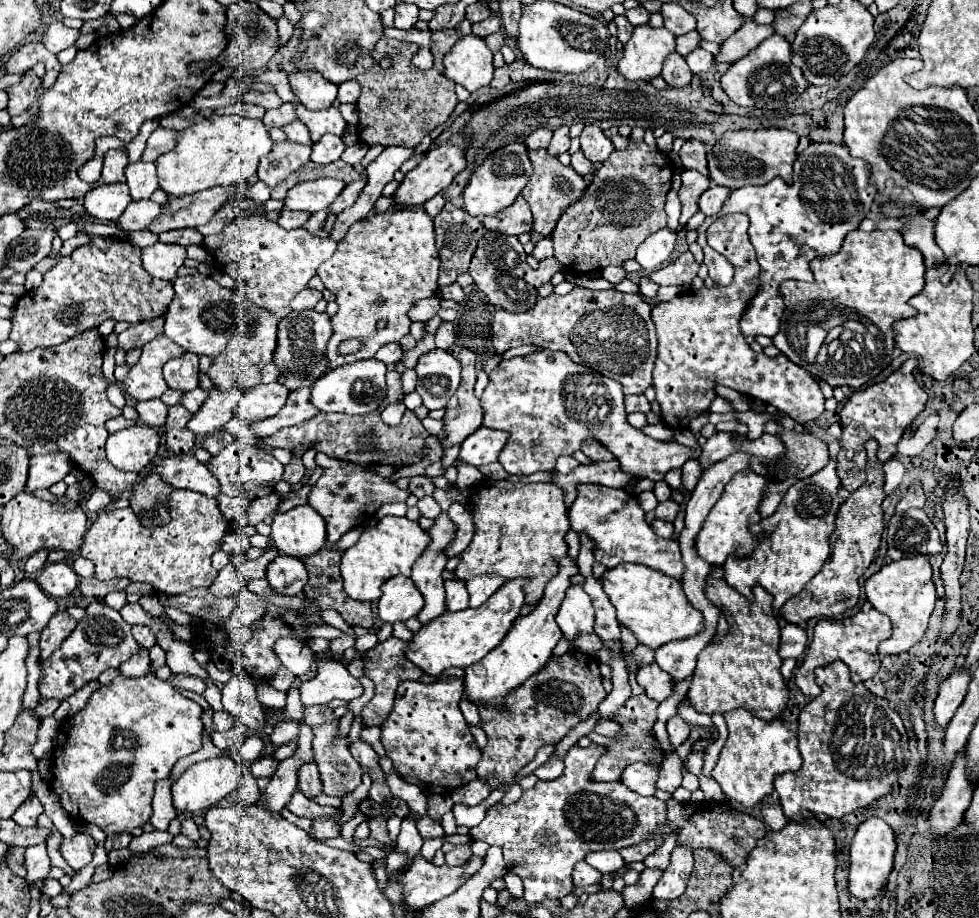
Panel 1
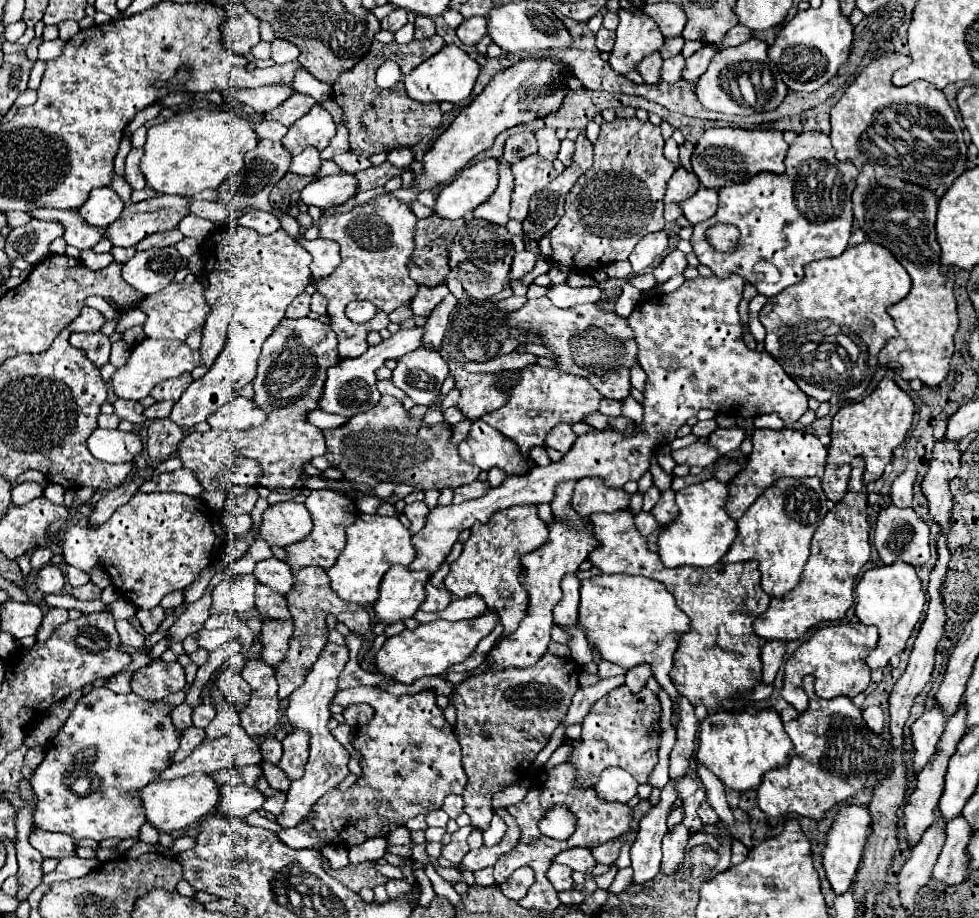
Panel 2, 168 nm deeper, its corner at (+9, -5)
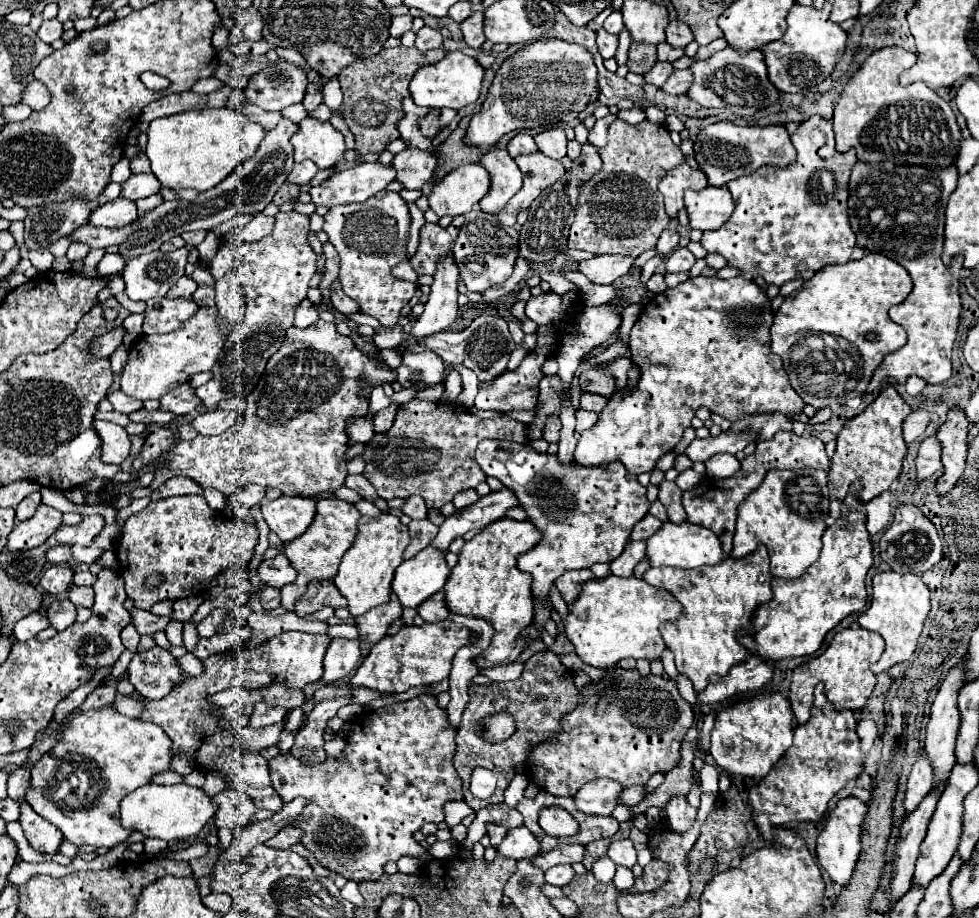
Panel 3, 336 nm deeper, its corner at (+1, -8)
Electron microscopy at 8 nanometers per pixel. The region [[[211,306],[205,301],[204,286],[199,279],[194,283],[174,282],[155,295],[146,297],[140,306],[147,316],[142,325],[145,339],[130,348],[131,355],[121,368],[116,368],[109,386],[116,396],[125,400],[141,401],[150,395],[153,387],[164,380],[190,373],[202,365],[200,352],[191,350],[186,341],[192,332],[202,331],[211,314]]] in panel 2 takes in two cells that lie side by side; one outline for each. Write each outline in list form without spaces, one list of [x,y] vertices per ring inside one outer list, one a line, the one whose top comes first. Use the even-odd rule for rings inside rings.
[[[199,279],[194,283],[184,281],[178,284],[178,282],[171,281],[171,284],[163,290],[155,292],[155,295],[147,296],[140,306],[140,310],[147,316],[142,328],[148,338],[171,339],[186,343],[192,332],[202,331],[205,328],[211,309],[205,301],[204,286],[200,284]]]
[[[145,337],[130,348],[131,355],[121,368],[116,368],[109,386],[116,396],[125,400],[141,401],[150,395],[153,387],[164,380],[190,373],[194,368],[202,365],[200,352],[191,350],[186,343],[177,340],[158,340]]]

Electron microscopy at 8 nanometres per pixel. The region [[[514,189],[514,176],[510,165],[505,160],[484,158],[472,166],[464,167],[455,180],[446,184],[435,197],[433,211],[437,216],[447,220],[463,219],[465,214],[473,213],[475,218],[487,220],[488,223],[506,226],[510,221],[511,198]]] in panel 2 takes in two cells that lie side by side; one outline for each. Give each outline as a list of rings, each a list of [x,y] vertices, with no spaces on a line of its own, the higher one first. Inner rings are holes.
[[[484,158],[464,167],[455,180],[446,184],[435,197],[433,211],[447,220],[463,219],[465,214],[486,203],[499,184],[500,163],[497,158]]]
[[[502,158],[499,159],[500,173],[499,184],[494,194],[486,203],[475,208],[472,212],[475,218],[487,220],[488,223],[506,226],[510,221],[511,198],[514,189],[514,176],[512,175],[510,165]]]

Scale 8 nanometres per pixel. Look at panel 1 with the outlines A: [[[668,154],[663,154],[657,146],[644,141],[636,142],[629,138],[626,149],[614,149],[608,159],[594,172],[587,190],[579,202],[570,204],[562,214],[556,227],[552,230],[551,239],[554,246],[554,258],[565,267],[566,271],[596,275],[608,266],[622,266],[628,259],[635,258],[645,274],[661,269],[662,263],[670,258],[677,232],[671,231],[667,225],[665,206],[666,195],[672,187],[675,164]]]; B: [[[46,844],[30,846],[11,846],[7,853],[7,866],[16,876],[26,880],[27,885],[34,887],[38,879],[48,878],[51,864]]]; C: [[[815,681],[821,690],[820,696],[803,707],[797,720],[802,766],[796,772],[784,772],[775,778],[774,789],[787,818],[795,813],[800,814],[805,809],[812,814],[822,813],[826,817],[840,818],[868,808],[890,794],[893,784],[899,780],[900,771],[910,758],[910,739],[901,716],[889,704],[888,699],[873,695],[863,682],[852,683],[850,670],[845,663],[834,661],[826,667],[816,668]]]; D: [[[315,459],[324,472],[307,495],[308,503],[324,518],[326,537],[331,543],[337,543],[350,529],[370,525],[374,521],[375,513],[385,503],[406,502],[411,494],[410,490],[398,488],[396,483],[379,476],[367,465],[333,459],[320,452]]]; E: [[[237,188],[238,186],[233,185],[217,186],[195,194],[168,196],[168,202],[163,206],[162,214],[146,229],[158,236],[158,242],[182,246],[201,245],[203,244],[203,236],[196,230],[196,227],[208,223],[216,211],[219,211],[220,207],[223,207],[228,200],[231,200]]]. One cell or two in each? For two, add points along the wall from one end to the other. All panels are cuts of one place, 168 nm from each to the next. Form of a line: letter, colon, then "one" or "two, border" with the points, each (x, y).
A: two, border (666, 227), (663, 226), (652, 232), (637, 247), (635, 257)
B: two, border (25, 848), (23, 854), (25, 874), (23, 878)
C: one
D: one
E: two, border (195, 228), (173, 228), (159, 232), (156, 235)

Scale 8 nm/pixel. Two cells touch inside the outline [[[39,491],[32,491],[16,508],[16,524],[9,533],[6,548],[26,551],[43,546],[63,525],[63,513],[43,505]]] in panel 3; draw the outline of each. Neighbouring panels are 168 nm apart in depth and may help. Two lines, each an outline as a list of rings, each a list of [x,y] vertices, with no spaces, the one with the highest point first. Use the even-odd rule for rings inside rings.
[[[32,491],[19,503],[19,506],[16,508],[17,521],[25,521],[35,515],[37,508],[42,504],[41,495],[39,491]]]
[[[41,504],[33,517],[17,521],[9,533],[6,548],[9,551],[26,551],[43,546],[63,525],[63,513]]]

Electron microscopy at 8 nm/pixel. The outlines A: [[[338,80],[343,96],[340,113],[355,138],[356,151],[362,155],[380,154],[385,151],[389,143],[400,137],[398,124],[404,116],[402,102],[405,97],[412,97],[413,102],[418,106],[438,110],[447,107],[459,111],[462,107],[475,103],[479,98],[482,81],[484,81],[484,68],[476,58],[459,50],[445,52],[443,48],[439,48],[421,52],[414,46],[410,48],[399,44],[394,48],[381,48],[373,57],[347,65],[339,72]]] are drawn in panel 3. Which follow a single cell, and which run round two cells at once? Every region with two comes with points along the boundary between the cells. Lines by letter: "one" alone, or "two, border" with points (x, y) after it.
A: two, border (446, 52), (435, 62), (421, 66), (412, 75), (408, 87), (410, 95)

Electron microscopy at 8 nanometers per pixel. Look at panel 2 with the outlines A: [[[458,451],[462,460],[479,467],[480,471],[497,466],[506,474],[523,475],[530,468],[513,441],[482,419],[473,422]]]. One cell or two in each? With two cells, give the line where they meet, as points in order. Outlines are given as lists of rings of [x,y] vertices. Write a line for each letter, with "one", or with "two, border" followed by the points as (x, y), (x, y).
A: one

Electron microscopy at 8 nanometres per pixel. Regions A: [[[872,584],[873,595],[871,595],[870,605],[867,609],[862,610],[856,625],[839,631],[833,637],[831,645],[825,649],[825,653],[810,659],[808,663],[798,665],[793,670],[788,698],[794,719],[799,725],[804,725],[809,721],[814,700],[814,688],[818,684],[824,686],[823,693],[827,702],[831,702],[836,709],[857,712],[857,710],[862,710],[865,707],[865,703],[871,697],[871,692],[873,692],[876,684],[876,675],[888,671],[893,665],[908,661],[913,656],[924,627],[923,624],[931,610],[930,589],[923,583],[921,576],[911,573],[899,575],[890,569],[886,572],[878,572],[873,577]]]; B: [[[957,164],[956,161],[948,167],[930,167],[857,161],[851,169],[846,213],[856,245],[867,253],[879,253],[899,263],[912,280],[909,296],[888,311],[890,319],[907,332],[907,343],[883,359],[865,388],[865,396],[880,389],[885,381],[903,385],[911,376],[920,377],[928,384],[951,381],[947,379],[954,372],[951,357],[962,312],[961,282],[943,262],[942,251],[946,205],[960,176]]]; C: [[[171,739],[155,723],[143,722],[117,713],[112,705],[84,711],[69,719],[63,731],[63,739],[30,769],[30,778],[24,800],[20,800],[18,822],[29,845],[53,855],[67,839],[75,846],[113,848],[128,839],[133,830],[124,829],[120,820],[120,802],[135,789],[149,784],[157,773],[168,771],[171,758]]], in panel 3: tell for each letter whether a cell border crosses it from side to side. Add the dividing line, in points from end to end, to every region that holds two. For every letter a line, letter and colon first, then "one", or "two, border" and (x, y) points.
A: two, border (856, 625), (873, 630), (884, 642), (882, 652), (869, 667), (875, 675)
B: one
C: two, border (24, 799), (36, 813), (50, 822), (64, 838)

